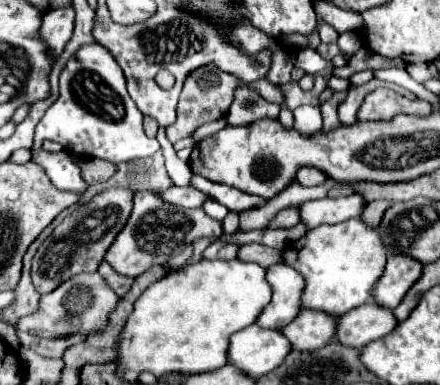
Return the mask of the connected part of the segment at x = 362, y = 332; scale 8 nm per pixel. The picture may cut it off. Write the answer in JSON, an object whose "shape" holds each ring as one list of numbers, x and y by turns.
{"shape":[[364,303,354,311,338,317,334,341,344,347,366,347,370,341,376,341,390,333,396,327,396,319,390,309,378,307,376,303]]}

